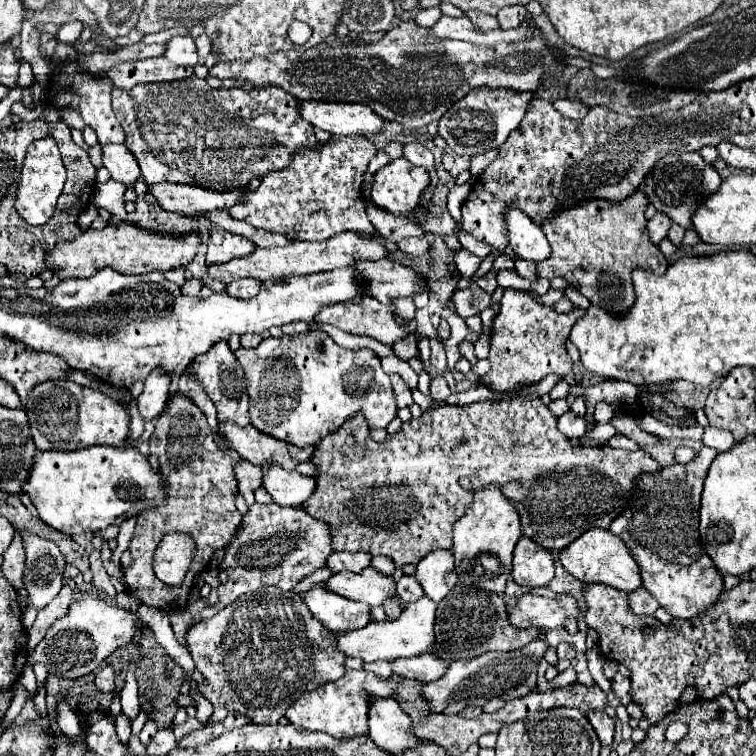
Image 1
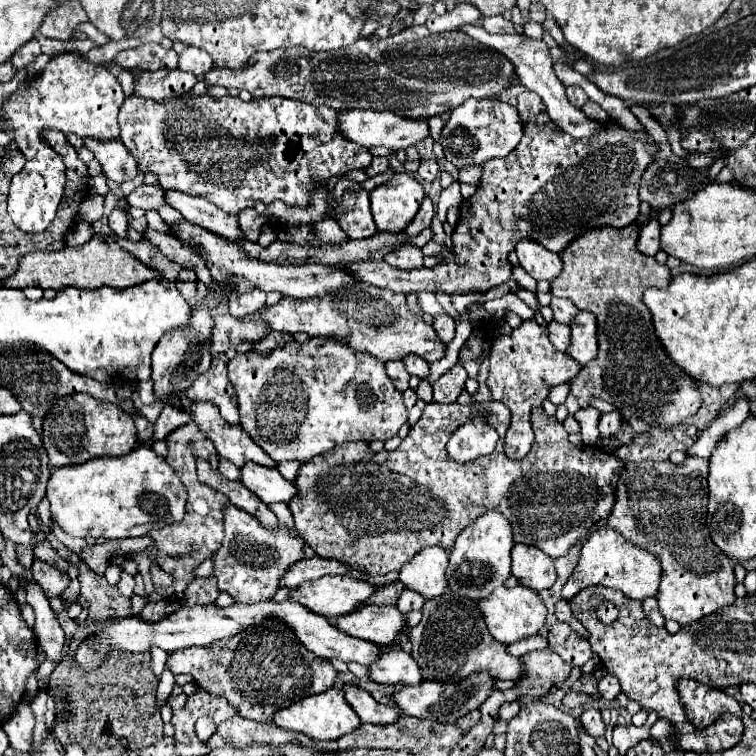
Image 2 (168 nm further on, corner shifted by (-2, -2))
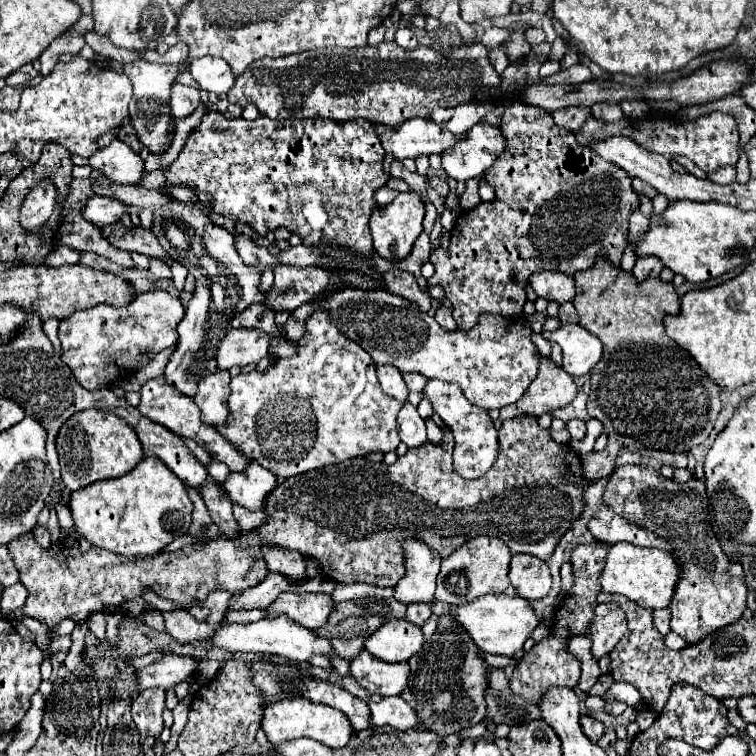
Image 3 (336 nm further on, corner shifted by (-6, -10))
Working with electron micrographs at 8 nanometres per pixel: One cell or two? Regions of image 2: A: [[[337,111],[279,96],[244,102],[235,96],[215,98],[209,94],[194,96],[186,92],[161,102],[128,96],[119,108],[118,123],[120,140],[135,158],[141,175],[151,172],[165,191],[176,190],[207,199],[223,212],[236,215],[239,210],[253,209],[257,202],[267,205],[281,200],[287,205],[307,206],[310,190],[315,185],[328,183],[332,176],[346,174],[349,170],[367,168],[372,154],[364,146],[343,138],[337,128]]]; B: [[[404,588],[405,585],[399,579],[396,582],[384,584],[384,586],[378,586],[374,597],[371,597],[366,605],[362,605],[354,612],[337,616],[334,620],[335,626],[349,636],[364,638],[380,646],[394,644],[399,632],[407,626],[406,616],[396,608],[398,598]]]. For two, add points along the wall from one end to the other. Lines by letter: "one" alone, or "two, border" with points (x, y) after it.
A: one
B: two, border (367, 604), (381, 605), (395, 605)

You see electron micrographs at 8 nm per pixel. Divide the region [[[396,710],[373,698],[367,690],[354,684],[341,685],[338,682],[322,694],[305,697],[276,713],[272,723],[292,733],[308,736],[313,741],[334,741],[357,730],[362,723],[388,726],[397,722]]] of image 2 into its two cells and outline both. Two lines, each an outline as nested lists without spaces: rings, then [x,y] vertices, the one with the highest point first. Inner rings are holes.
[[[338,682],[331,689],[325,690],[322,694],[305,697],[276,713],[272,723],[280,726],[292,733],[300,733],[308,736],[313,741],[334,741],[343,737],[345,734],[357,730],[362,722],[357,712],[348,705],[345,699],[345,691]]]
[[[350,683],[342,687],[348,705],[357,712],[362,723],[388,726],[397,722],[396,710],[377,701],[367,690],[362,690],[359,686]]]

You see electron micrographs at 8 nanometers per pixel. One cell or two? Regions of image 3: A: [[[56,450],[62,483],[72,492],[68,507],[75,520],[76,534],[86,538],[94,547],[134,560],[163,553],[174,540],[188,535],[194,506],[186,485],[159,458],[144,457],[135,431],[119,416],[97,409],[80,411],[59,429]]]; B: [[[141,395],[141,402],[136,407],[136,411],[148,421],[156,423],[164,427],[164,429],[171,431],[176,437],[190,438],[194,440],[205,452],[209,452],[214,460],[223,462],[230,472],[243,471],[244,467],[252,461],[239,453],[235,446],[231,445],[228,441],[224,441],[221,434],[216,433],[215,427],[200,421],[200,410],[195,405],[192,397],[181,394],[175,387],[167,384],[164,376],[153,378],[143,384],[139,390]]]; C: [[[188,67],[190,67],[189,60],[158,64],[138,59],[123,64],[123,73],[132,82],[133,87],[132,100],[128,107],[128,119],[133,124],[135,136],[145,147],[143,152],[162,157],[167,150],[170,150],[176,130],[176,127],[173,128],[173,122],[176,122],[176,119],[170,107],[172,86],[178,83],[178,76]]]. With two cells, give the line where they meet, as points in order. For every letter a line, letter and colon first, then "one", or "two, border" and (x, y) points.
A: two, border (143, 456), (132, 469), (123, 475), (95, 481), (72, 492)
B: one
C: one

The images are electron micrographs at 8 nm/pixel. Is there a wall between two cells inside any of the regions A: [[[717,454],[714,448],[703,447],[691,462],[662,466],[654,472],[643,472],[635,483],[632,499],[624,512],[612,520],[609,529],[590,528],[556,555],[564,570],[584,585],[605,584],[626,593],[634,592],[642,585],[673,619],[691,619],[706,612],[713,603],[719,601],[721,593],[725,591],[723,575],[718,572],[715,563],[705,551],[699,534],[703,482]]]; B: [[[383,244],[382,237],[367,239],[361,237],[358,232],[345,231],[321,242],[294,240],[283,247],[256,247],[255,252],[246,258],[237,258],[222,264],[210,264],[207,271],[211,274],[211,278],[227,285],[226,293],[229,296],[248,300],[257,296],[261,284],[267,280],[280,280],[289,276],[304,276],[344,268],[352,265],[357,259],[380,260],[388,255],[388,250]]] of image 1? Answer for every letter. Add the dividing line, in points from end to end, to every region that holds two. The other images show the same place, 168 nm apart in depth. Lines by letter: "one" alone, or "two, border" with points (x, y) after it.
A: two, border (607, 529), (614, 533), (630, 551), (638, 565), (642, 584)
B: two, border (261, 283), (254, 277), (240, 277), (227, 285)

